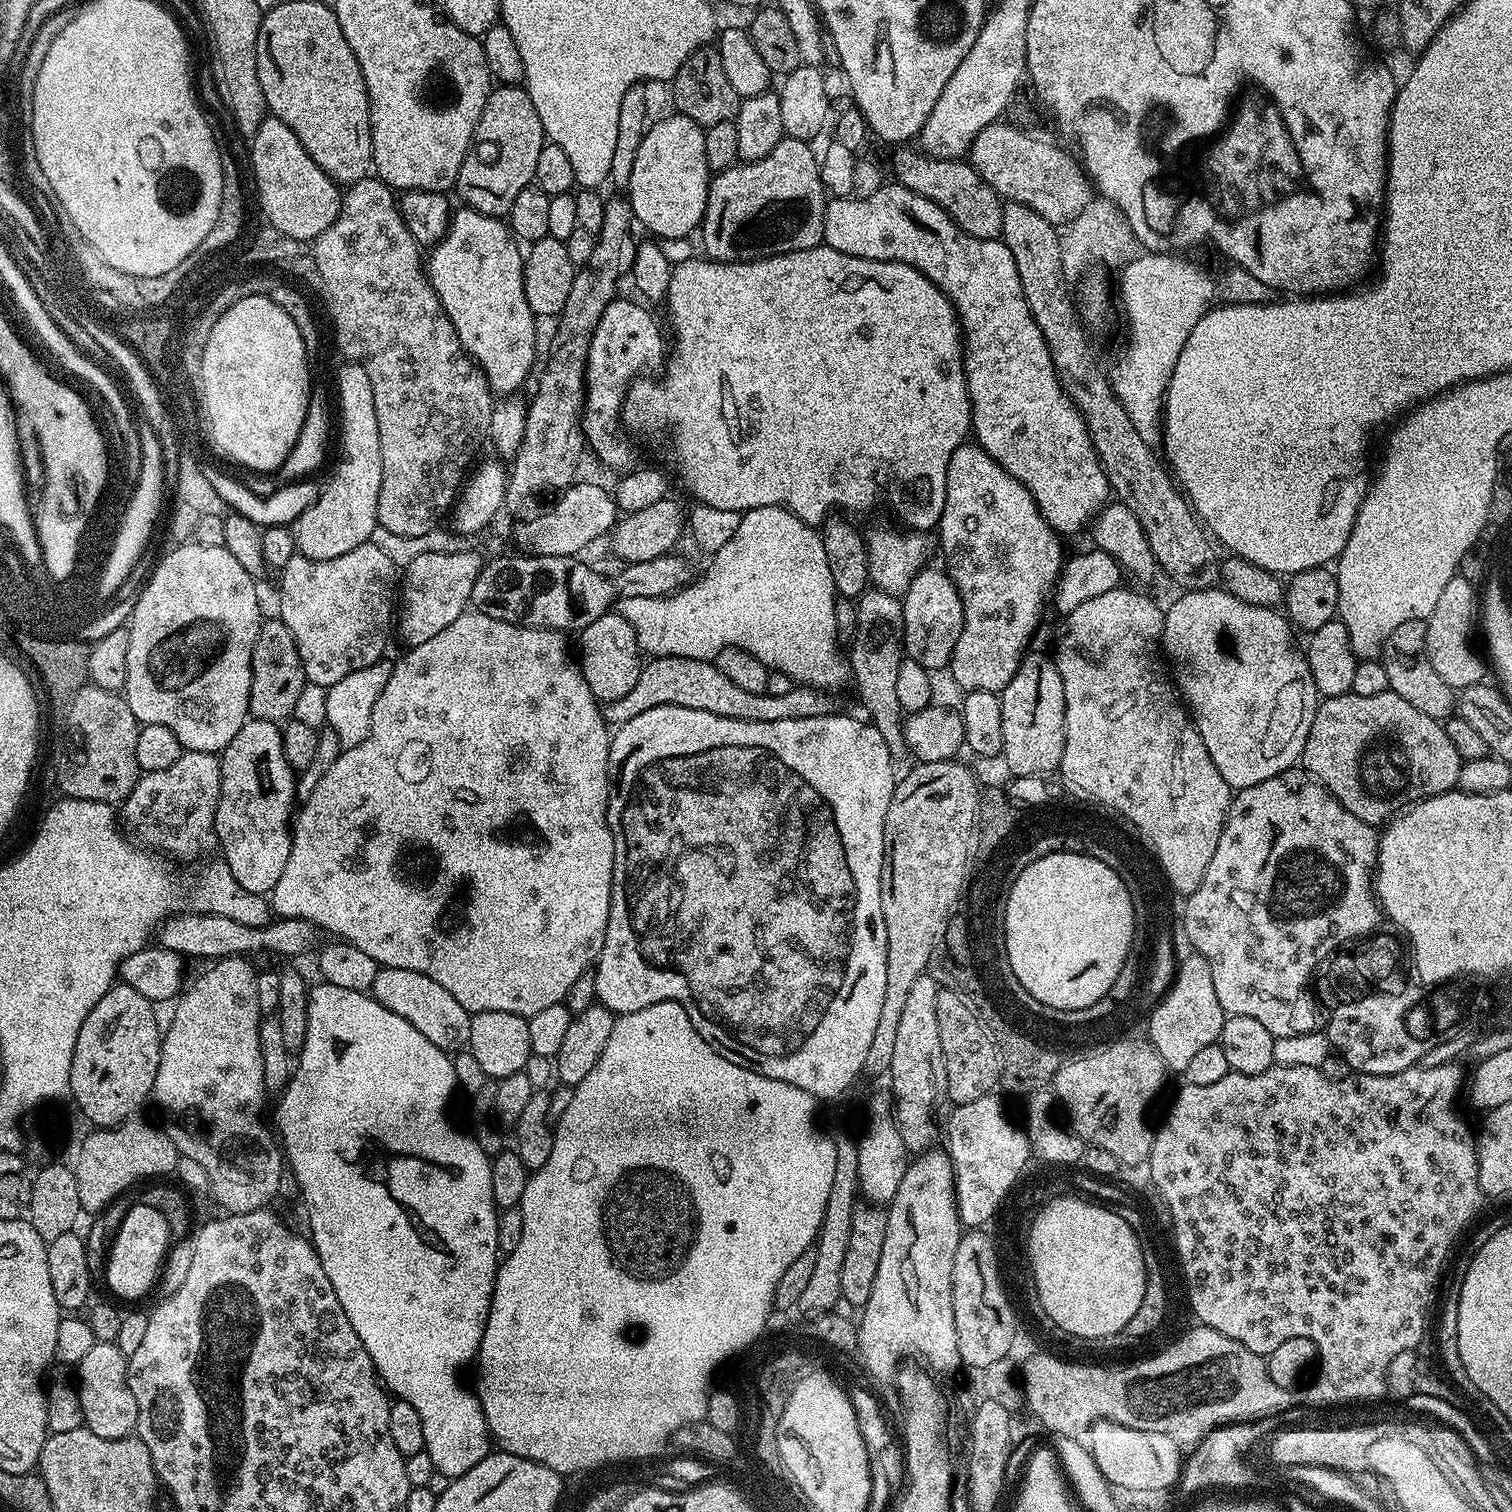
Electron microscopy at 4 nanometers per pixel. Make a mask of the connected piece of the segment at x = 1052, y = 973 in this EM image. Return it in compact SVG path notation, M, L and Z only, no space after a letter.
M1054 852L1026 866L1009 891L1005 906L1005 948L1010 966L1038 1002L1058 1010L1082 1010L1109 995L1135 934L1134 906L1122 878L1114 869L1092 856Z

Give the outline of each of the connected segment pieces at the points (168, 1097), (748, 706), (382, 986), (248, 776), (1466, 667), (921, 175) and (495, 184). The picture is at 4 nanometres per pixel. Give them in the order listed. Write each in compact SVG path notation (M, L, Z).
M225 956L222 960L217 960L208 969L193 982L192 985L183 989L182 995L175 1001L176 1009L172 1012L172 1021L166 1024L162 1032L160 1042L160 1061L158 1062L158 1074L152 1087L154 1101L158 1107L164 1111L163 1123L166 1125L168 1136L174 1142L177 1153L186 1158L194 1158L206 1170L208 1175L208 1186L211 1195L216 1195L218 1203L224 1207L223 1211L228 1214L238 1212L259 1212L272 1199L277 1199L280 1191L280 1179L286 1170L286 1160L282 1155L282 1149L274 1135L273 1129L268 1128L260 1121L260 1111L264 1108L264 1096L266 1089L264 1087L264 1071L262 1070L262 1050L258 1042L260 1033L260 1021L262 1013L258 1006L258 990L256 989L257 969L252 969L251 959L242 956Z
M658 656L649 659L638 674L638 682L622 698L614 698L603 705L604 720L610 726L619 726L638 718L654 706L690 706L690 710L710 710L726 718L738 718L746 722L778 722L782 718L814 718L830 716L837 711L836 700L831 691L794 686L786 694L750 694L742 690L710 660L682 658L681 656Z
M381 967L370 992L379 1004L386 1006L387 1012L398 1014L398 1018L406 1018L409 1028L430 1038L430 1042L434 1042L441 1052L455 1054L467 1045L472 1016L457 1002L454 994L438 986L434 978L426 978L426 974L418 974L414 970Z
M249 718L244 721L242 730L234 734L234 742L219 753L222 770L222 786L218 798L218 810L214 814L216 843L219 855L230 866L234 882L242 890L264 896L271 893L272 887L282 878L282 869L286 858L290 858L292 845L292 825L294 823L294 805L297 803L297 773L293 772L286 754L282 754L281 725L270 720Z
M1457 574L1442 586L1442 594L1438 597L1438 604L1429 614L1423 625L1424 653L1428 655L1430 666L1434 666L1435 672L1442 677L1442 682L1449 684L1453 690L1459 690L1466 686L1474 686L1485 679L1484 664L1480 661L1478 653L1472 649L1472 615L1478 612L1478 592L1472 589L1472 584L1463 574Z
M910 146L895 149L892 158L893 176L900 183L918 193L930 198L951 217L964 232L972 237L983 240L1002 238L1001 214L1003 201L995 193L988 192L988 187L971 163L964 160L944 160Z
M493 87L476 127L475 139L462 162L455 195L460 195L467 207L482 214L507 217L514 198L535 181L538 154L542 154L546 143L542 118L534 110L527 87Z

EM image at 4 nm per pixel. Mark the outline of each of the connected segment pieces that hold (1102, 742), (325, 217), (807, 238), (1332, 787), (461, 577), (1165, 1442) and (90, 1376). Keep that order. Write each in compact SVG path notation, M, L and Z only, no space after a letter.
M1121 586L1114 590L1106 590L1106 594L1098 594L1098 598L1090 598L1086 602L1082 602L1082 606L1078 606L1078 610L1067 613L1063 620L1064 629L1061 630L1060 637L1056 640L1056 652L1054 651L1058 674L1062 674L1062 686L1066 698L1064 753L1058 769L1059 775L1063 775L1064 784L1071 782L1079 787L1094 789L1095 794L1100 796L1101 800L1115 805L1120 812L1128 812L1128 816L1132 816L1132 820L1136 820L1136 824L1140 824L1140 828L1144 828L1144 836L1148 836L1148 843L1156 847L1156 852L1160 853L1172 884L1184 891L1198 890L1198 886L1202 886L1206 866L1210 866L1210 858L1214 858L1214 850L1218 847L1218 838L1222 834L1228 811L1232 805L1234 789L1226 782L1226 778L1222 778L1222 774L1218 774L1218 766L1214 766L1214 758L1210 758L1191 715L1178 699L1177 689L1166 671L1166 664L1162 659L1161 652L1164 612L1150 597L1143 596L1140 592L1131 592L1127 586Z
M268 114L265 117L261 125L258 126L257 132L250 138L250 144L252 144L252 176L256 179L256 192L260 195L260 208L264 211L266 218L264 220L275 228L279 235L289 240L315 241L316 237L321 236L340 217L341 185L337 184L335 180L331 180L322 170L322 166L318 166L318 162L314 162L314 158L310 158L310 154L306 154L306 146L302 146L302 142L298 142L298 134L294 134L294 130L290 130L290 126L286 126L286 122L282 122L277 116Z
M785 138L766 154L766 158L737 163L711 177L702 225L707 259L739 264L819 248L824 244L824 215L829 197L820 173L821 161L812 153L812 147L807 140Z
M1391 690L1382 694L1354 694L1330 696L1321 699L1316 706L1314 722L1310 722L1310 734L1302 757L1303 771L1318 781L1354 818L1373 826L1383 825L1393 819L1405 806L1411 806L1427 796L1453 791L1460 783L1460 755L1447 736L1443 723L1410 706Z
M479 550L421 554L405 566L400 578L396 634L407 647L422 645L467 611L476 578L486 563Z
M1100 1420L1088 1429L1086 1443L1094 1462L1098 1462L1098 1470L1102 1470L1102 1474L1113 1489L1120 1487L1137 1490L1159 1490L1163 1487L1171 1489L1179 1481L1182 1471L1182 1448L1174 1438L1166 1434Z
M98 1342L86 1353L86 1358L82 1358L78 1372L84 1427L98 1434L98 1438L121 1440L133 1435L138 1422L138 1402L134 1402L134 1394L130 1394L128 1357L122 1354L122 1350L118 1350L116 1344Z

